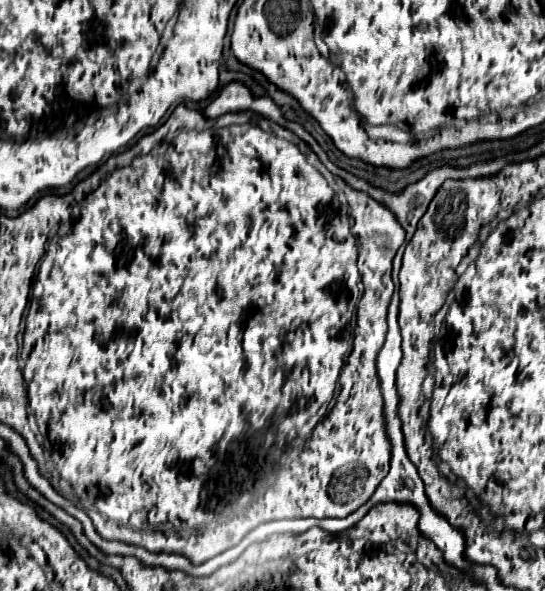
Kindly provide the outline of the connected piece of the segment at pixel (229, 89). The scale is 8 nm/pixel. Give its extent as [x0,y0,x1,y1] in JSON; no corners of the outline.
[202,81,242,119]

